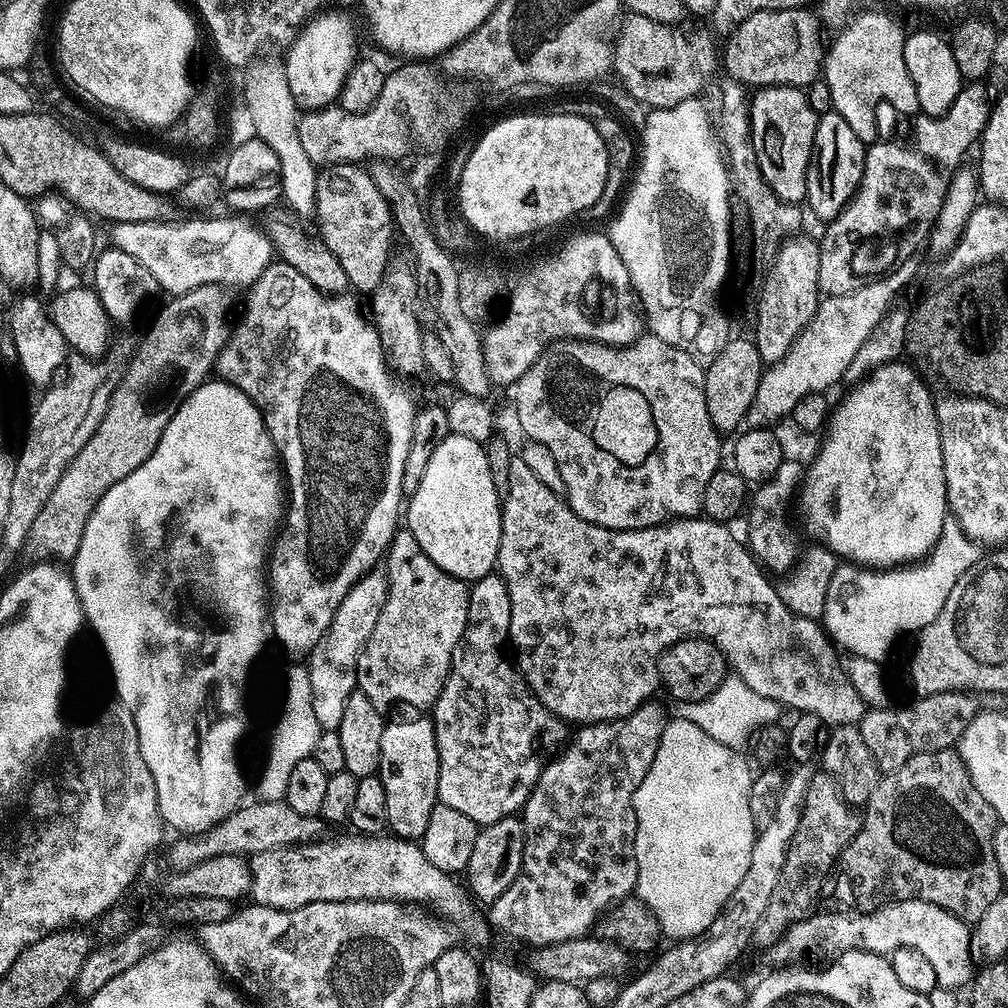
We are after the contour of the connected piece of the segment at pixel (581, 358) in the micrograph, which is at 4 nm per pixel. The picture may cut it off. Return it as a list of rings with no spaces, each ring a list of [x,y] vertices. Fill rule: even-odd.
[[[645,334],[635,343],[627,346],[611,346],[609,344],[593,344],[588,340],[565,340],[549,347],[536,360],[522,378],[514,385],[516,391],[516,420],[527,439],[534,444],[546,446],[550,454],[558,461],[558,474],[562,474],[562,482],[566,493],[568,507],[581,516],[586,522],[594,522],[603,528],[654,528],[685,518],[696,518],[701,515],[703,494],[707,482],[721,467],[720,440],[714,422],[710,420],[710,410],[706,410],[706,390],[704,389],[704,368],[697,357],[686,350],[678,350],[678,346],[670,346],[670,342],[662,342],[662,338]]]

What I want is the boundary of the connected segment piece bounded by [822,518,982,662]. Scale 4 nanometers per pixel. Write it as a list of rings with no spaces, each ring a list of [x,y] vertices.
[[[944,521],[940,540],[927,556],[907,566],[877,570],[855,562],[837,563],[826,592],[822,627],[839,649],[853,656],[883,661],[899,636],[915,634],[938,618],[954,582],[982,559],[981,545],[964,533],[959,521]]]

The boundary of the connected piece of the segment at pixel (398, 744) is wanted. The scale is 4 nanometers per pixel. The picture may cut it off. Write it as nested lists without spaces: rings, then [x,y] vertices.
[[[429,717],[387,723],[382,732],[382,758],[378,773],[386,786],[386,814],[388,827],[399,839],[419,841],[430,823],[430,810],[438,803],[438,770],[436,732]]]

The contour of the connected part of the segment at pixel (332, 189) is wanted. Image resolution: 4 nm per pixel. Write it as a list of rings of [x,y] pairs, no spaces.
[[[355,163],[333,164],[321,167],[316,177],[316,211],[314,220],[320,223],[319,239],[338,258],[338,266],[346,270],[346,278],[353,289],[371,294],[384,281],[384,273],[389,271],[388,255],[392,252],[394,225],[392,211],[388,208],[386,198],[378,194],[378,186],[368,177],[367,171]]]

